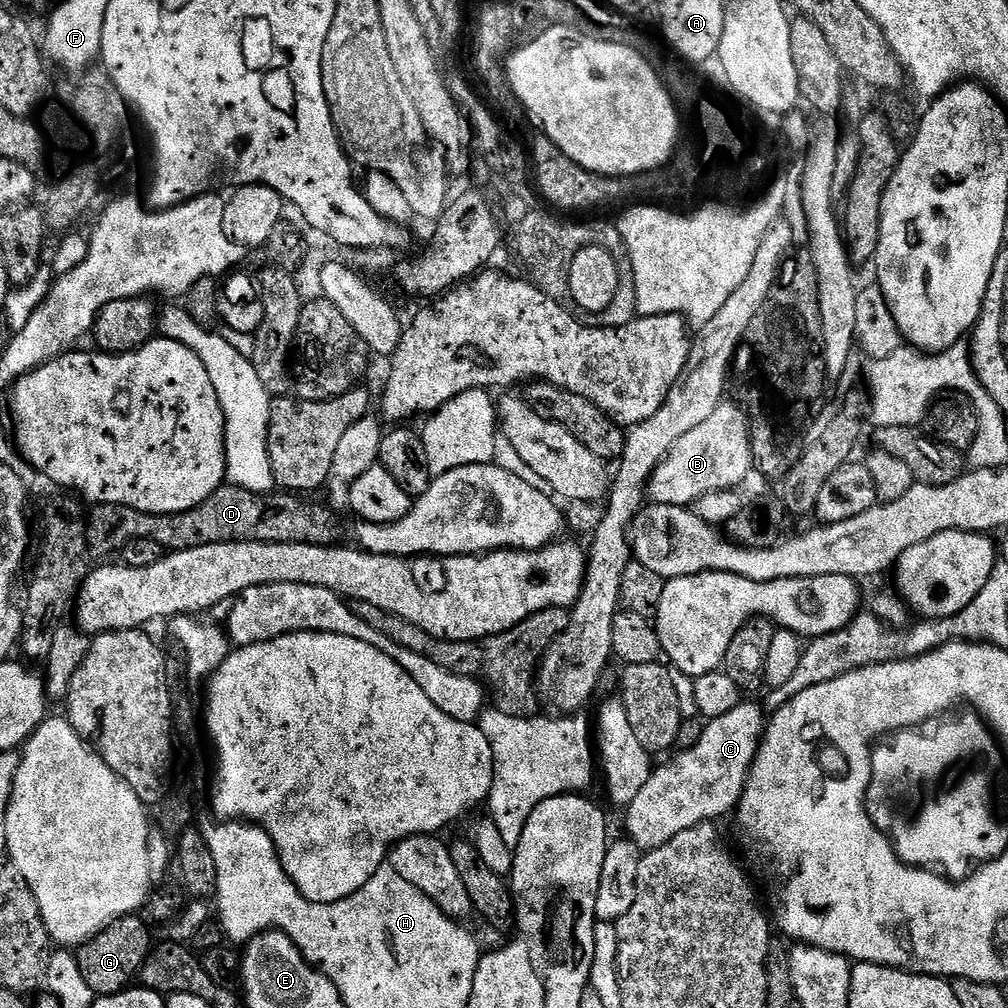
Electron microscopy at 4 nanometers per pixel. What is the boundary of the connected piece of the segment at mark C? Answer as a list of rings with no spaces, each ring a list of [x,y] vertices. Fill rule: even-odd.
[[[741,702],[730,714],[722,718],[714,718],[705,723],[704,733],[700,741],[693,748],[685,750],[681,756],[673,758],[669,764],[664,764],[653,771],[650,782],[642,786],[642,794],[634,798],[634,802],[627,805],[628,832],[627,835],[637,848],[651,850],[661,848],[674,834],[682,834],[682,830],[690,830],[699,824],[719,821],[719,816],[724,816],[733,811],[740,802],[740,796],[748,785],[748,776],[756,764],[756,755],[760,753],[761,743],[766,735],[766,716],[756,704]]]

